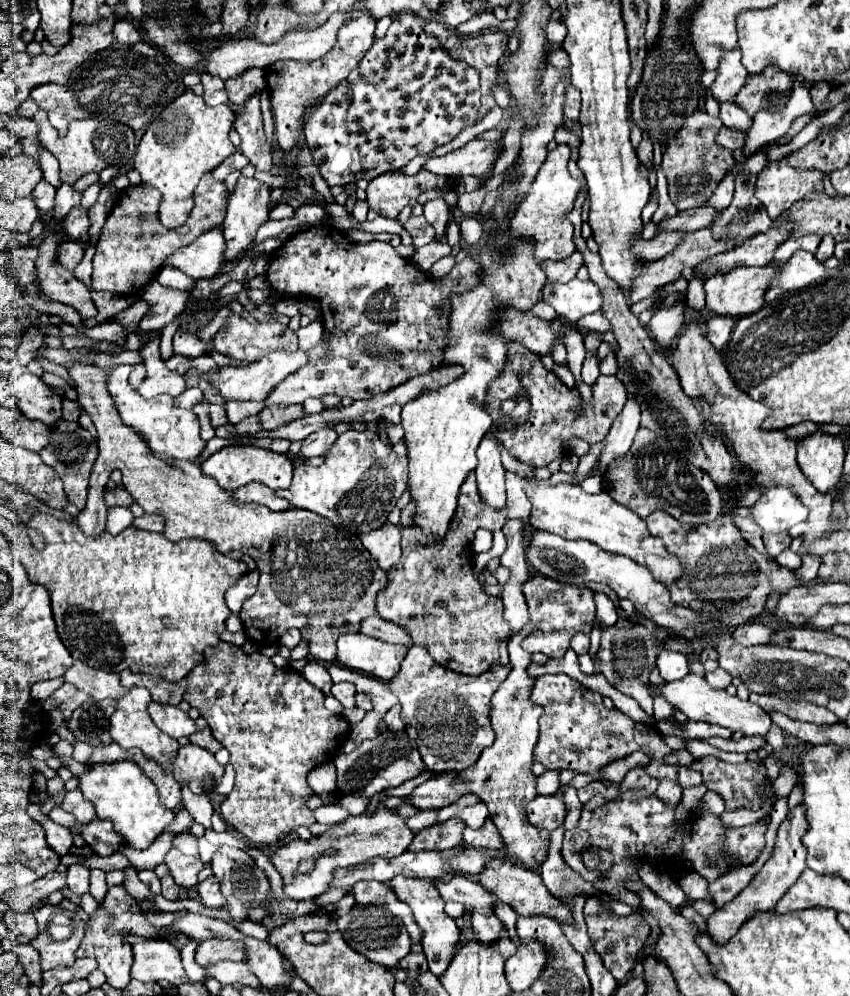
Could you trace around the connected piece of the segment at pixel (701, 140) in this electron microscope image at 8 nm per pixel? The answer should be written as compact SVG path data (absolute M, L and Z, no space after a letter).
M696 110L690 118L686 118L680 132L666 146L666 152L662 158L662 168L668 178L670 198L674 200L678 210L688 210L688 208L706 204L708 198L712 196L714 188L718 186L718 182L728 172L728 168L732 168L732 164L736 164L732 150L728 150L716 142L720 128L722 128L720 118L712 118L706 112Z

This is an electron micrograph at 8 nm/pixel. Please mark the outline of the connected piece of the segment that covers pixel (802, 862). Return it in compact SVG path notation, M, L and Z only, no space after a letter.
M796 806L794 810L790 810L790 814L786 816L786 820L780 824L778 828L778 838L776 838L776 848L774 854L768 858L768 862L762 866L762 870L754 876L754 880L748 884L748 888L744 888L732 902L728 902L724 908L720 908L716 914L712 914L706 920L706 928L710 932L710 936L716 942L726 942L728 938L732 938L738 928L756 912L768 912L774 910L776 902L784 896L784 892L796 882L796 878L802 874L802 870L806 868L806 848L802 844L802 834L806 832L808 824L804 818L804 808Z

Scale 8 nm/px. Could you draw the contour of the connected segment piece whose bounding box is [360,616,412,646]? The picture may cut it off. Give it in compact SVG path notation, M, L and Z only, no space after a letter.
M370 616L364 618L360 624L360 632L366 636L376 636L388 644L404 644L404 646L412 646L410 636L396 624L382 620L380 616Z

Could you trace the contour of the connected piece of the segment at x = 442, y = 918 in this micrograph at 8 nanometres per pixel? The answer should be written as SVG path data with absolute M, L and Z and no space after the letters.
M392 878L390 886L396 892L396 896L412 908L412 914L422 930L422 948L424 948L430 972L436 976L442 976L459 948L461 931L456 922L444 912L444 900L440 898L434 882L432 880L412 880L412 878Z

